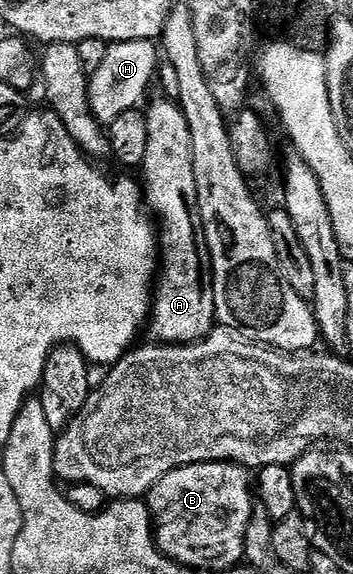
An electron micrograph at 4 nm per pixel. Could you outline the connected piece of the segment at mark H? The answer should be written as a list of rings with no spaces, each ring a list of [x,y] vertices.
[[[156,41],[111,44],[105,54],[105,62],[101,62],[96,72],[90,73],[87,86],[91,112],[99,119],[99,123],[110,126],[117,118],[121,118],[121,114],[136,111],[140,107],[139,103],[144,99],[143,104],[148,99],[147,91],[151,83],[152,86],[156,83],[160,63],[161,52]]]

